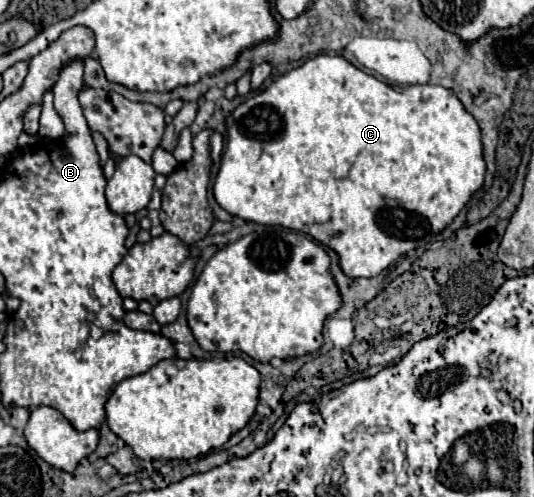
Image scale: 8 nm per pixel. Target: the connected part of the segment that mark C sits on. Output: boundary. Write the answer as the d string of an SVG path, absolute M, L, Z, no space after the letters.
M314 56L306 60L302 66L290 70L288 74L272 80L268 88L262 92L248 96L240 102L224 120L226 124L226 146L220 162L220 170L214 180L214 198L216 202L230 212L248 222L264 224L264 226L282 226L296 232L310 234L318 244L328 250L334 250L340 260L340 268L350 278L370 278L392 266L406 252L428 244L440 230L444 230L464 208L470 196L482 188L484 184L484 160L482 160L482 140L480 128L476 120L462 108L462 102L454 96L454 92L442 86L430 84L412 84L412 86L390 86L356 66L352 66L342 56Z

